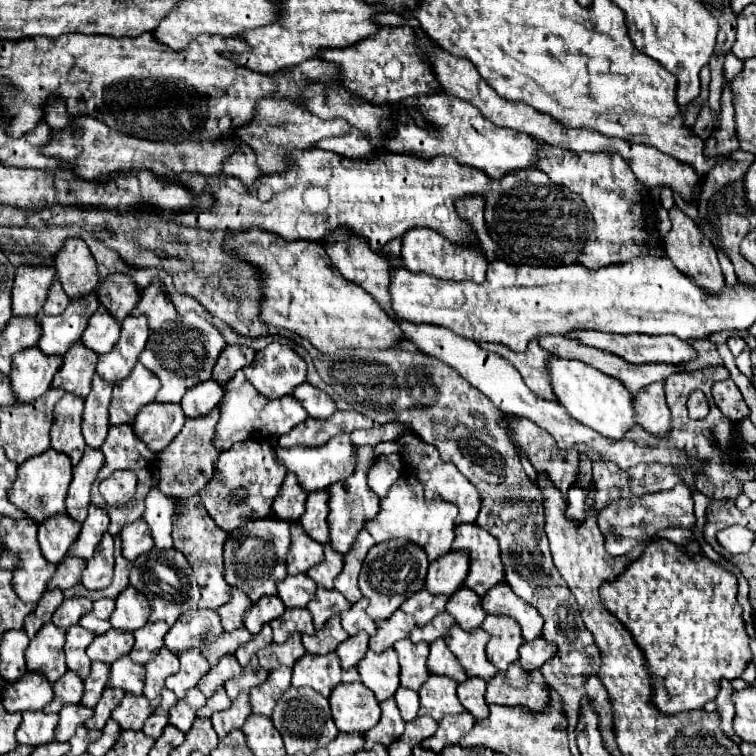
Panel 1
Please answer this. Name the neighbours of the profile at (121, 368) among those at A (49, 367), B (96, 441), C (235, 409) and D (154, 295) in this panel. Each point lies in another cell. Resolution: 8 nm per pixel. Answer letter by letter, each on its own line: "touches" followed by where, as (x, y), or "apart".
A: apart
B: touches (105, 378)
C: apart
D: touches (146, 319)

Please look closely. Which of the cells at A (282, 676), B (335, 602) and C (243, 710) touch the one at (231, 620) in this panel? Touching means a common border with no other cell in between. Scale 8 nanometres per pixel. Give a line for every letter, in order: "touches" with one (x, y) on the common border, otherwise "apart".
A: apart
B: apart
C: apart

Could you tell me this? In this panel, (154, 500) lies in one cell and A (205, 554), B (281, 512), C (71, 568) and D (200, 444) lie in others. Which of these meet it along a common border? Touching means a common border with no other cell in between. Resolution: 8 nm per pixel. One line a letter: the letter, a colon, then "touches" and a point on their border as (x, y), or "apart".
A: touches (172, 523)
B: apart
C: apart
D: touches (166, 493)

